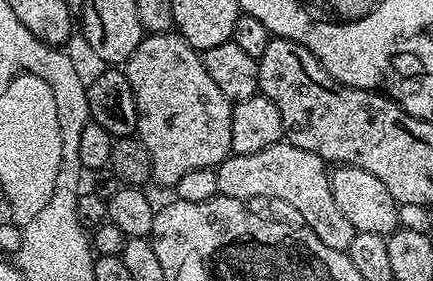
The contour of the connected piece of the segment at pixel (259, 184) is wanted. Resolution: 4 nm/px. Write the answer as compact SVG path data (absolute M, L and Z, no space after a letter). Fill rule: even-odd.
M286 140L274 142L269 148L252 154L231 154L214 167L219 194L225 198L280 198L287 206L299 210L302 225L306 226L329 248L346 252L353 244L355 229L349 219L337 208L331 191L328 163L305 148L297 148Z

